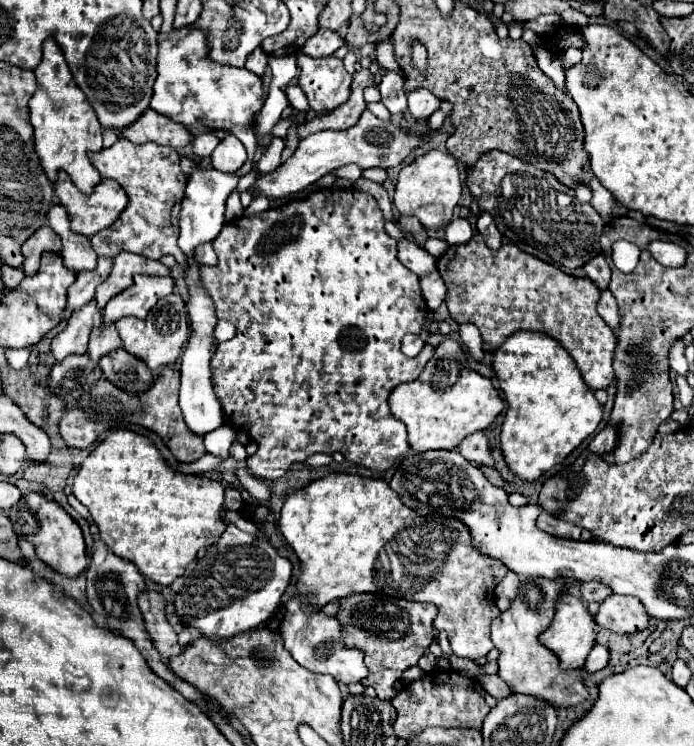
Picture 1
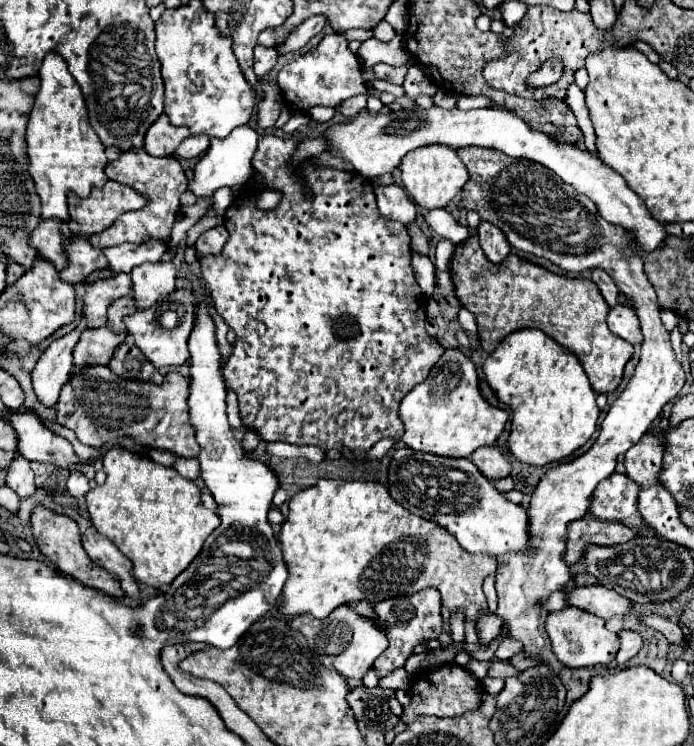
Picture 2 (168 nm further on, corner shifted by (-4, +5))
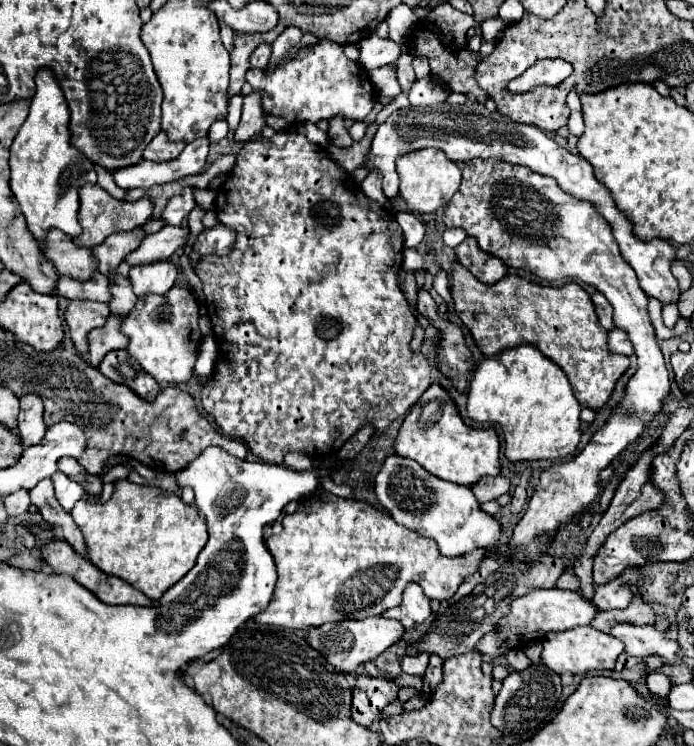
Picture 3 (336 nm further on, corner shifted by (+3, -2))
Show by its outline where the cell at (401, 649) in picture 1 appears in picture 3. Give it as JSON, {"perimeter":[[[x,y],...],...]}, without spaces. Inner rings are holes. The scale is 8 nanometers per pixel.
{"perimeter":[[[410,583],[402,593],[402,605],[388,609],[384,615],[400,621],[406,629],[410,629],[422,625],[430,617],[430,613],[430,599],[422,593],[422,587],[418,583]]]}

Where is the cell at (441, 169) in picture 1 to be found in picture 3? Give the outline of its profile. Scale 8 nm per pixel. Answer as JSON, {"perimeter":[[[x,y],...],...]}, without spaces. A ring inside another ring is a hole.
{"perimeter":[[[432,147],[406,153],[402,159],[396,161],[396,171],[400,175],[400,197],[414,213],[434,213],[436,209],[444,207],[460,187],[462,179],[458,165],[450,161],[440,149]]]}

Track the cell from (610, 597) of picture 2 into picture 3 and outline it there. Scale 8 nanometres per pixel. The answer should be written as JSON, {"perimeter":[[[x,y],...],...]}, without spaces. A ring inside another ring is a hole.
{"perimeter":[[[556,587],[530,591],[512,601],[510,613],[506,617],[500,617],[496,627],[478,641],[476,651],[488,659],[504,657],[510,649],[524,649],[530,641],[542,639],[546,633],[566,631],[578,625],[590,625],[594,615],[596,615],[596,607],[590,601],[586,601],[578,591],[562,591]]]}

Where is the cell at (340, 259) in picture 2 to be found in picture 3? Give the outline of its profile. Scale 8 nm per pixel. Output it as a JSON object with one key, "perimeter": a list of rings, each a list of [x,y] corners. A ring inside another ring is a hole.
{"perimeter":[[[282,131],[282,133],[276,133],[272,139],[252,139],[252,141],[248,141],[248,143],[244,143],[244,147],[242,147],[242,151],[238,153],[238,161],[236,161],[236,165],[234,165],[234,169],[226,175],[226,181],[224,181],[224,185],[218,189],[218,195],[216,195],[216,215],[218,215],[218,219],[224,223],[224,225],[230,225],[230,227],[234,227],[236,229],[236,243],[234,243],[234,247],[232,247],[232,251],[228,253],[228,255],[224,255],[224,257],[216,257],[216,255],[206,255],[206,257],[202,257],[202,261],[196,265],[196,275],[200,277],[200,281],[202,281],[202,291],[204,291],[204,297],[206,297],[206,309],[208,309],[208,315],[210,315],[210,321],[212,321],[212,329],[214,329],[214,335],[216,335],[216,341],[218,341],[218,361],[216,361],[216,365],[214,365],[214,379],[212,379],[212,383],[210,385],[206,385],[206,387],[202,387],[202,393],[200,393],[200,397],[202,397],[202,407],[204,407],[204,411],[216,421],[216,425],[220,427],[220,431],[224,433],[224,435],[228,435],[228,437],[238,437],[238,439],[242,439],[242,443],[258,457],[258,459],[262,459],[262,461],[266,461],[266,463],[282,463],[282,457],[286,455],[286,453],[290,453],[290,451],[300,451],[300,453],[304,453],[304,455],[310,455],[312,459],[324,459],[326,457],[326,453],[336,453],[362,425],[366,425],[366,423],[372,423],[374,427],[376,427],[376,431],[378,433],[382,433],[382,431],[386,431],[388,429],[388,425],[396,419],[396,417],[402,417],[420,397],[422,397],[422,393],[428,389],[428,385],[430,385],[430,365],[428,365],[428,361],[426,361],[426,357],[424,355],[414,355],[412,351],[410,351],[410,339],[412,339],[412,331],[414,331],[414,325],[416,325],[416,317],[410,313],[410,307],[408,307],[408,301],[404,299],[404,295],[402,295],[402,291],[400,291],[400,287],[398,287],[398,275],[400,275],[400,269],[402,269],[402,259],[404,259],[404,237],[402,237],[402,231],[400,231],[400,227],[398,227],[398,223],[396,223],[396,219],[394,219],[394,215],[392,213],[388,213],[388,209],[386,207],[382,207],[382,205],[378,205],[376,201],[370,201],[364,193],[362,193],[362,189],[354,183],[354,177],[350,175],[350,173],[342,173],[342,169],[338,169],[338,165],[330,159],[330,155],[326,153],[326,151],[322,151],[324,147],[320,147],[320,145],[314,145],[314,143],[310,143],[304,135],[300,135],[300,133],[286,133],[286,131]]]}

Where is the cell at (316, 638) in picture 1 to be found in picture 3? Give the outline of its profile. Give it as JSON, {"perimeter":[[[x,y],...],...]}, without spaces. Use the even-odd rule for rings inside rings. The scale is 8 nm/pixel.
{"perimeter":[[[376,615],[376,617],[360,619],[360,621],[348,619],[348,621],[340,621],[340,623],[326,623],[318,629],[310,629],[308,631],[308,643],[316,651],[320,651],[326,657],[326,661],[332,663],[336,669],[350,673],[358,665],[364,665],[366,661],[376,659],[388,647],[398,643],[402,639],[402,635],[404,635],[404,627],[398,621],[392,621],[384,615]],[[352,637],[354,637],[354,643],[352,643]]]}

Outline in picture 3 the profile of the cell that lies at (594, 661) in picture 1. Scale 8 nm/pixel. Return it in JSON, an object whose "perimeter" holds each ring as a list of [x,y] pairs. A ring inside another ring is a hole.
{"perimeter":[[[618,623],[610,629],[610,635],[618,637],[626,645],[626,653],[634,657],[646,655],[660,655],[668,663],[674,663],[678,657],[678,643],[668,639],[666,633],[658,631],[654,625],[632,625],[632,623]]]}

